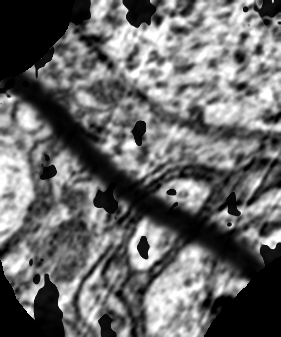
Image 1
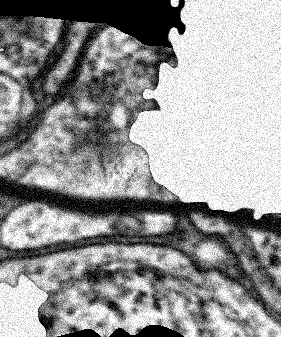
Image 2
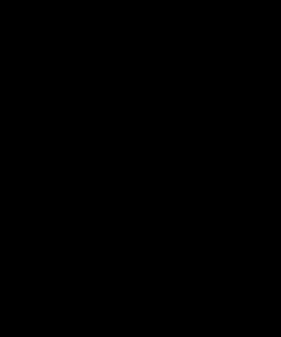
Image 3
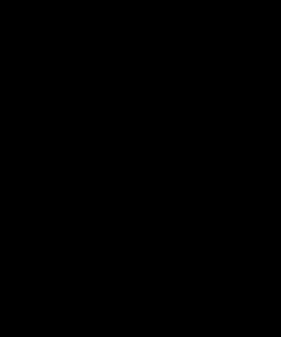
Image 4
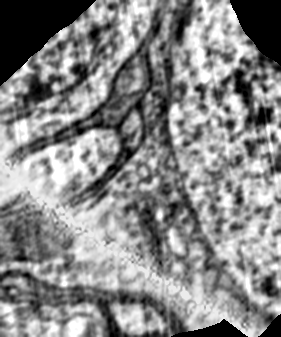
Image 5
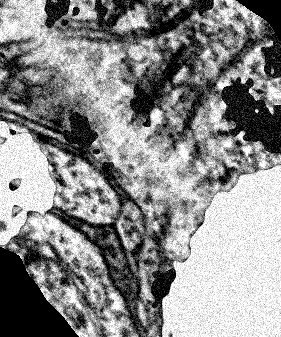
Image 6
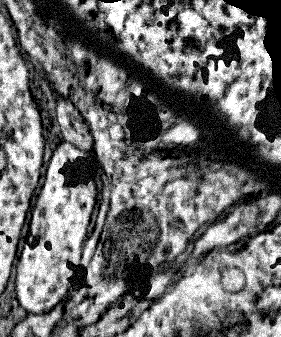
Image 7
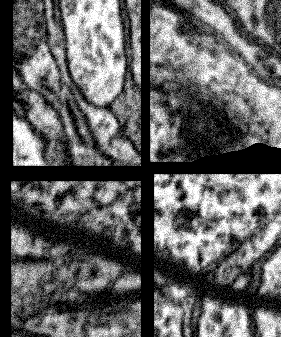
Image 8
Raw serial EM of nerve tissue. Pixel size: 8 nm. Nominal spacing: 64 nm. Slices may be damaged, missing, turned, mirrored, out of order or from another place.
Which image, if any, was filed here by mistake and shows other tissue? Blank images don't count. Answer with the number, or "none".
none

